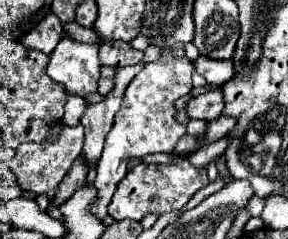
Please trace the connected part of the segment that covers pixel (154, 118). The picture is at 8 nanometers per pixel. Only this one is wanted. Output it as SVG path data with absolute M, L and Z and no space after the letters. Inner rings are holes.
M162 50L160 58L146 64L146 68L128 84L122 106L118 114L114 116L114 126L112 132L108 134L108 140L104 144L104 152L98 160L98 174L94 180L94 186L98 188L98 200L94 206L94 216L104 220L108 210L108 202L116 190L116 184L124 178L126 174L126 164L130 158L144 158L146 154L154 152L172 152L176 146L176 140L184 136L186 126L178 124L174 120L176 110L172 108L172 102L178 100L180 96L186 96L192 90L192 60L186 56L178 58L170 50Z

